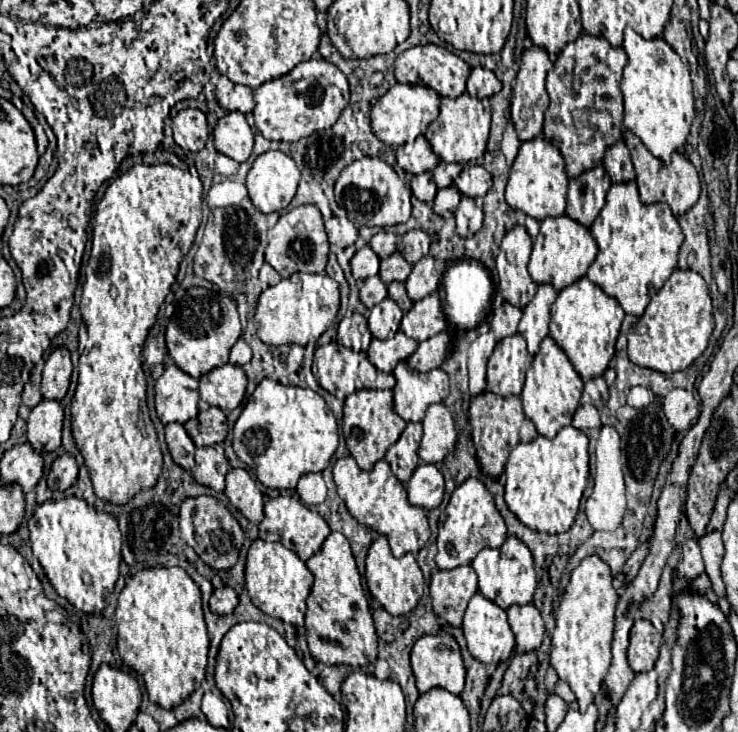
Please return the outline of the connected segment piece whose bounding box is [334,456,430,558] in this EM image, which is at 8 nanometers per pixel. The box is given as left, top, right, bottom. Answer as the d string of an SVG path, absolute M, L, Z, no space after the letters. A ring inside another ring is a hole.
M344 456L344 458L336 460L334 476L336 476L336 486L338 486L338 496L344 500L348 512L360 524L384 534L388 538L392 554L396 558L404 556L406 552L420 550L426 546L426 542L430 538L428 518L420 506L412 506L408 502L404 486L392 474L386 460L378 460L370 472L364 472L358 468L358 464L352 456Z

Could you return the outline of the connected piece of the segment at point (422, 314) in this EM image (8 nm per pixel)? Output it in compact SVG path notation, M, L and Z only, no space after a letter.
M438 292L414 302L412 310L404 314L400 330L414 338L416 342L428 340L440 332L444 332L446 328L446 314L442 308L442 300L438 296Z

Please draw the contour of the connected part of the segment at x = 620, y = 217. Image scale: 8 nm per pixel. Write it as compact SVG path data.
M636 182L612 184L606 194L606 206L590 232L598 244L598 254L586 278L600 286L604 294L616 298L626 314L642 316L650 304L650 286L660 290L678 262L678 250L684 240L678 220L668 210L668 204L644 206L638 198Z

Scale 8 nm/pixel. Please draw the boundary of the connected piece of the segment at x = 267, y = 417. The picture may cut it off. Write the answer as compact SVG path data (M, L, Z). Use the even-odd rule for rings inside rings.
M262 380L248 398L234 424L234 452L256 470L256 478L278 490L294 490L298 480L310 472L322 472L338 448L336 418L324 398L310 388L284 386L276 380Z

